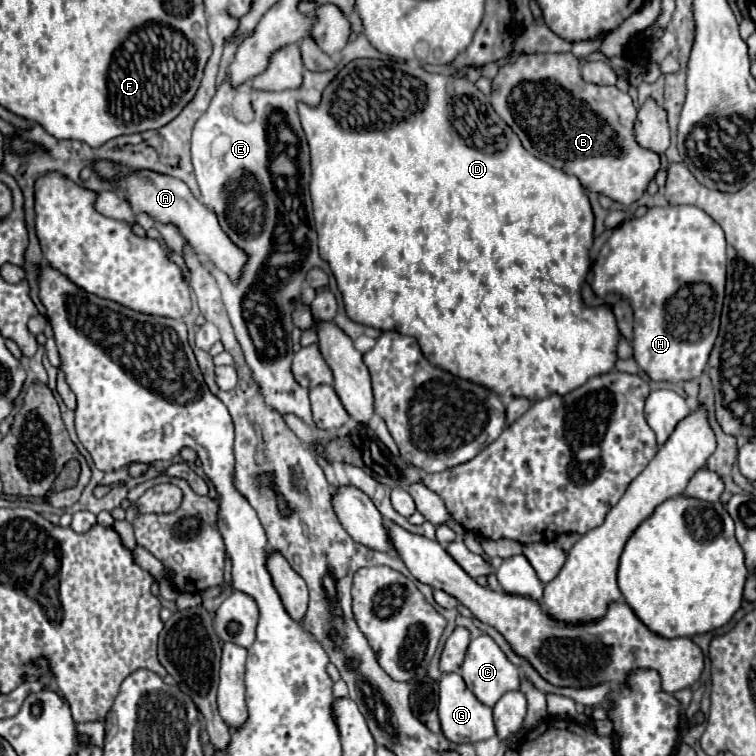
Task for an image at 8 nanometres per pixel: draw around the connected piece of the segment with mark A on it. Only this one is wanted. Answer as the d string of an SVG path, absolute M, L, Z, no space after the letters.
M129 174L127 178L121 178L121 188L125 190L125 198L131 202L131 208L139 212L147 212L151 218L169 222L177 226L181 236L185 236L199 254L209 256L211 262L215 262L217 268L229 274L229 278L239 278L239 270L243 270L243 262L247 262L247 256L219 230L219 222L207 206L203 206L187 188L185 182L179 182L177 178L167 178L163 174Z

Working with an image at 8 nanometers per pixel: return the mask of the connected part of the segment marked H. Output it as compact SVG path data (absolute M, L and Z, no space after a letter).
M665 206L649 208L641 218L623 222L603 244L593 266L593 292L603 298L609 292L625 298L633 308L635 362L651 380L685 382L703 374L711 348L719 332L719 316L725 296L725 236L721 226L697 206Z

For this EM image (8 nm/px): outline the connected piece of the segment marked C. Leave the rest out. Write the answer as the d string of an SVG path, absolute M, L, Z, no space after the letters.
M481 634L479 638L473 638L469 648L467 648L467 656L465 662L461 666L461 676L467 684L467 688L489 708L495 706L495 702L511 690L519 688L519 670L507 660L507 656L503 654L503 650L495 644L495 640L487 634Z

